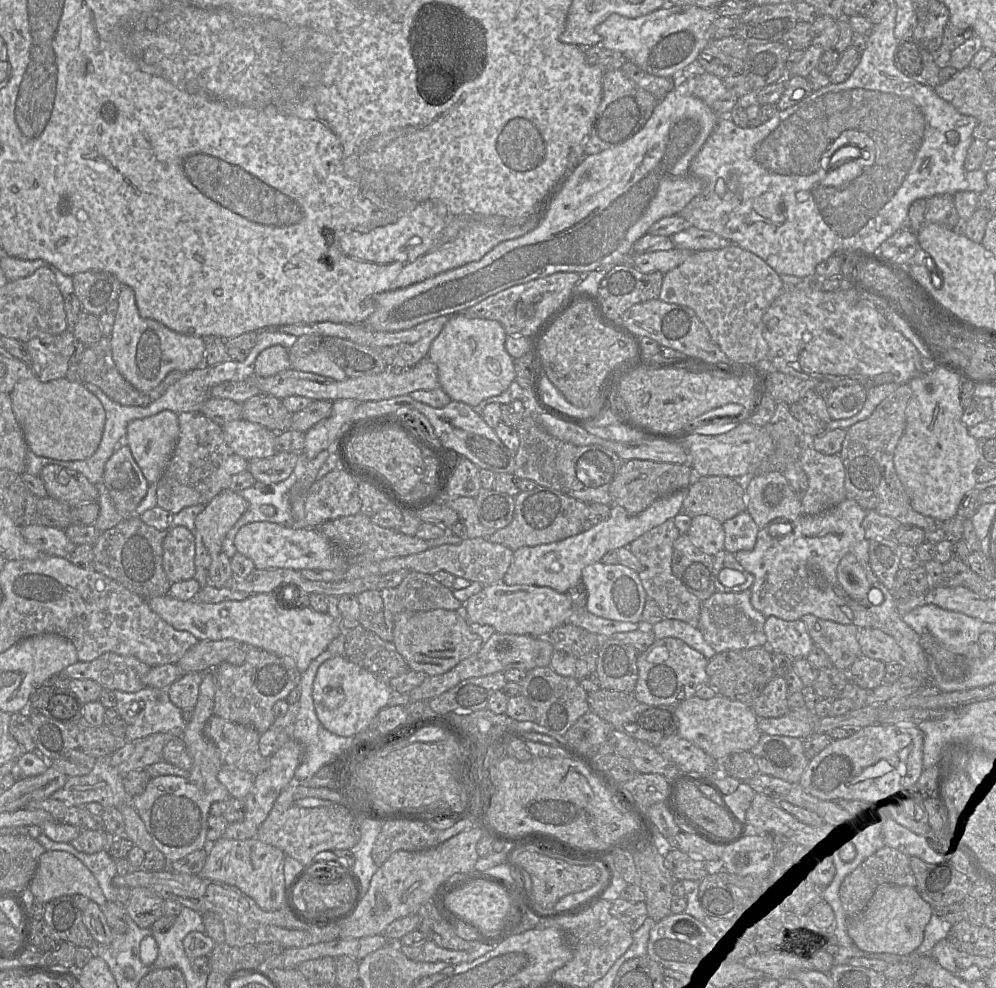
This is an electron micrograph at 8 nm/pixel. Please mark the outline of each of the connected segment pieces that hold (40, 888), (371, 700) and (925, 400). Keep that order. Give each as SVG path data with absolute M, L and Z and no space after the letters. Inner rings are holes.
M45 851L39 857L35 873L28 888L34 897L42 903L47 903L64 895L81 894L99 906L107 900L91 871L75 856L65 851Z
M343 656L323 662L313 683L314 707L320 723L331 733L342 737L367 731L379 711L388 706L392 694L388 682Z
M934 367L929 372L915 376L907 384L912 389L912 396L905 411L906 427L894 452L894 466L912 508L922 515L945 522L956 516L961 500L977 484L975 469L979 464L978 441L962 422L961 380L956 374Z

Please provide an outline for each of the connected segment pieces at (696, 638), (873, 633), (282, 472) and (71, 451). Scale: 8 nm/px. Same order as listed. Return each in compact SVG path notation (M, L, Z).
M663 619L655 623L651 630L655 639L676 638L685 642L691 648L700 652L705 658L710 659L716 651L705 641L702 633L695 623L687 623L675 619Z
M862 628L858 642L861 654L887 663L902 662L902 649L895 639L881 630Z
M277 452L274 456L249 461L247 471L257 482L274 484L287 479L294 471L300 453Z
M36 376L19 380L10 392L12 409L21 426L26 443L35 455L63 461L85 460L97 450L105 425L101 402L81 383L65 378L42 382Z

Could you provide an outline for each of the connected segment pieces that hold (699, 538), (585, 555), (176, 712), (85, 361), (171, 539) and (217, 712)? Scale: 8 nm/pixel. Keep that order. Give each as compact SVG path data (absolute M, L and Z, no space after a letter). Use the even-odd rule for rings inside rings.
M711 516L692 517L687 535L691 543L706 554L714 556L724 550L725 531L723 525Z
M687 488L658 498L645 510L629 514L619 505L611 506L608 519L564 540L538 546L524 546L514 551L510 566L502 578L507 585L535 585L549 587L559 593L566 593L581 581L582 570L597 562L611 550L629 547L630 543L680 513Z
M144 687L138 692L122 692L117 690L113 692L116 698L115 710L127 725L124 741L135 743L155 733L164 733L171 735L173 738L182 738L187 724L182 719L182 710L169 700L166 690ZM132 702L138 702L141 707L135 716L128 715L128 709Z
M102 336L99 342L85 348L78 367L78 374L83 382L97 386L114 402L123 406L146 406L151 401L159 398L170 385L177 382L186 373L172 371L156 388L148 392L139 391L117 370L112 357L110 339L107 336Z
M171 527L166 531L163 569L171 584L194 578L195 539L186 527Z
M247 647L247 655L242 665L234 666L224 662L212 670L215 674L213 715L250 726L260 735L269 730L276 719L273 713L274 704L285 700L299 685L302 677L293 660L254 647Z

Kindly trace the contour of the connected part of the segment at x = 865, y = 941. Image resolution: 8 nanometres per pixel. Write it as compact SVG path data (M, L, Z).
M884 884L876 889L865 909L848 920L848 935L854 944L864 952L912 954L923 942L924 931L934 909L917 892L915 887Z

